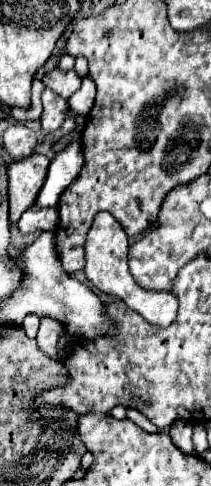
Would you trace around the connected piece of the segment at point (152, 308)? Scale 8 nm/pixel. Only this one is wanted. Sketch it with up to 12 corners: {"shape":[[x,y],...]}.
{"shape":[[108,213],[88,231],[84,273],[156,327],[176,317],[174,293],[128,271],[128,237]]}

